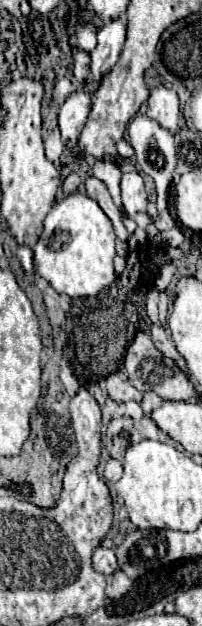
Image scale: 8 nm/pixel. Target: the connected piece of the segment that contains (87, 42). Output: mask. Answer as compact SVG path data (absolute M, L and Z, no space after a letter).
M92 24L86 26L68 26L68 34L70 34L70 44L80 46L86 52L92 52L96 46L96 32Z

